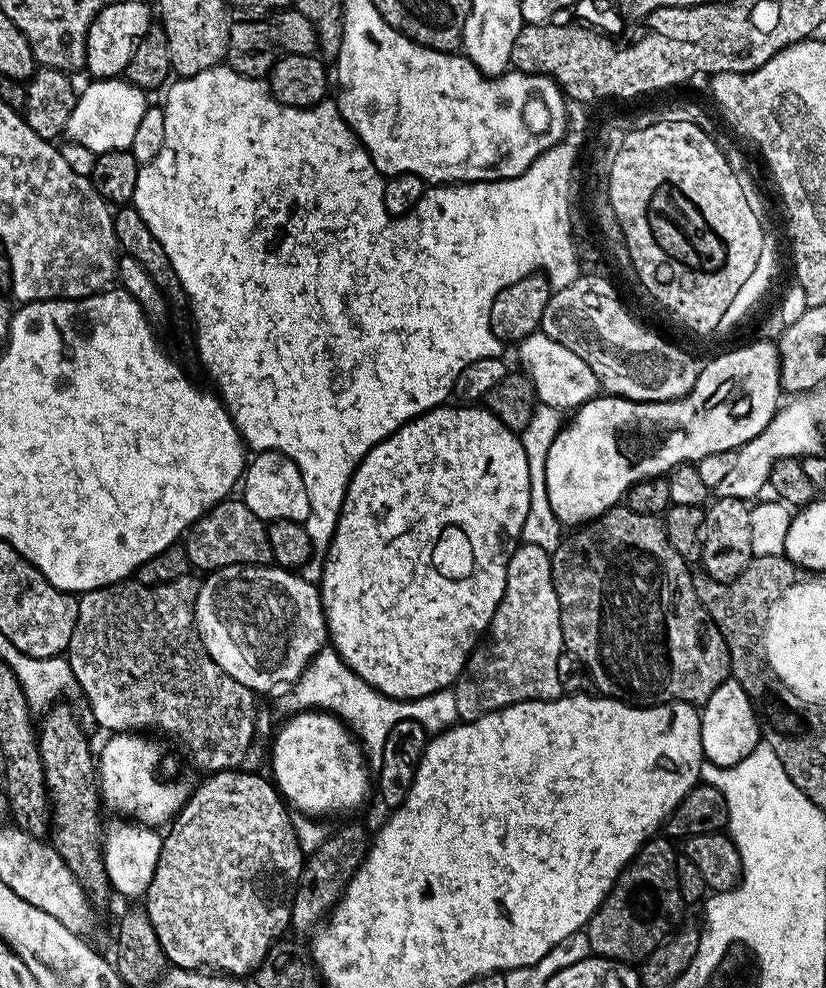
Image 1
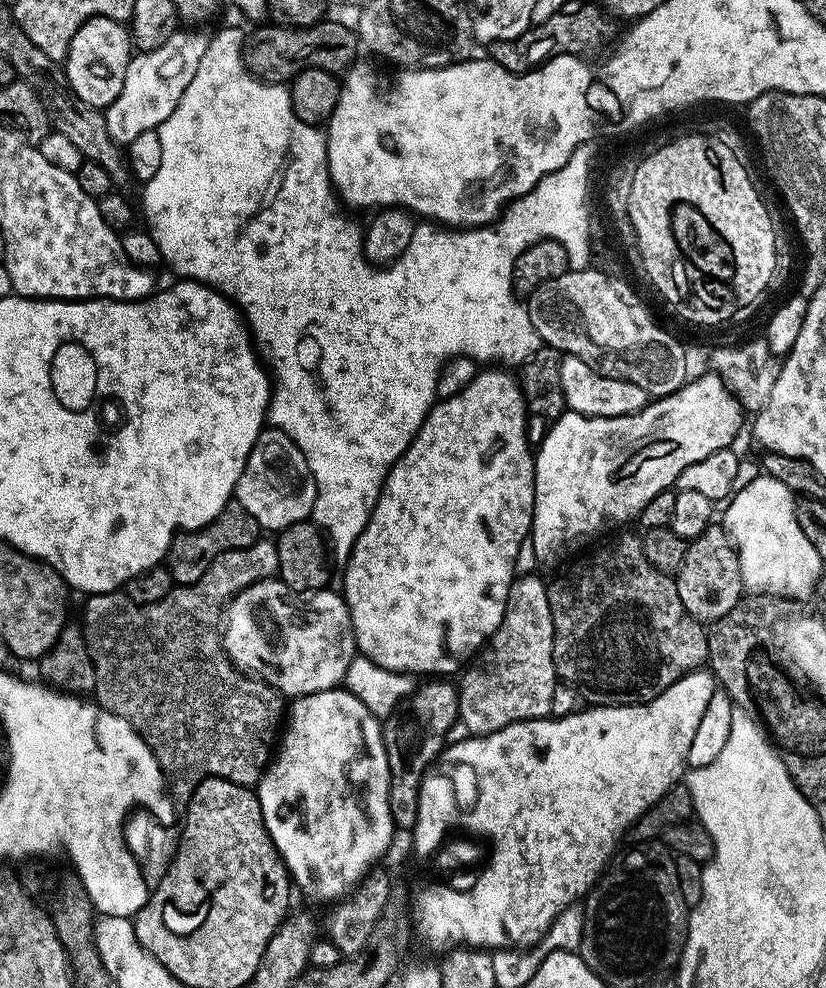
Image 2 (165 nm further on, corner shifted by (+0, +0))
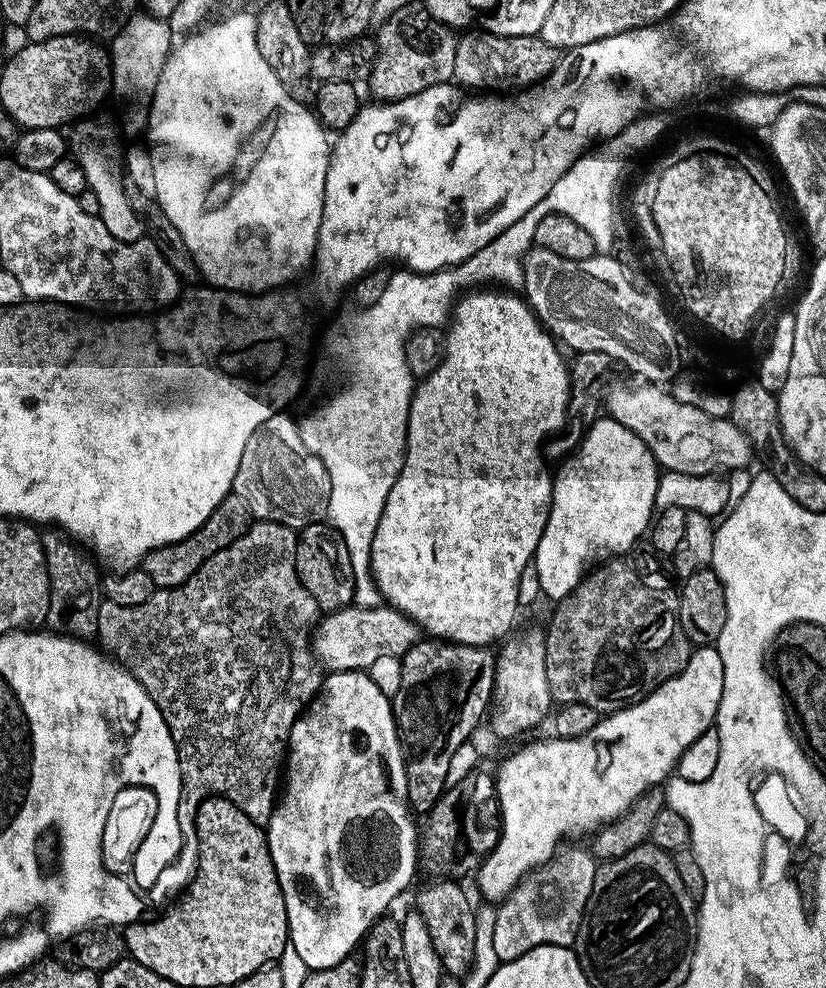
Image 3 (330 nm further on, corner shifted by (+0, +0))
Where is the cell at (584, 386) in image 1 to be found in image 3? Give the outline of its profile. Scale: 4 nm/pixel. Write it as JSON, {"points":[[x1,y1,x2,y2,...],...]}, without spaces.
{"points":[[636,382,640,384,616,384,613,383,606,393,607,415,617,420,622,426,626,426,654,454,657,465,669,472,681,472,682,474,720,474,725,470,748,468,751,465,754,449,752,443,738,430,738,426,731,419,722,416,711,416,702,409,692,404,678,402,671,391,657,386,651,382]]}

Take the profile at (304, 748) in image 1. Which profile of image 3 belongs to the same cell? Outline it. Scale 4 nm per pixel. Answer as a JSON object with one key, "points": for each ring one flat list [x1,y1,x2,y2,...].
{"points":[[367,671,328,672,323,677,316,697,307,704,288,735,286,753,286,775,282,780,282,795,266,825,268,849,278,874,282,898,286,902,288,919,288,943,298,950,309,970,338,966,338,962,349,959,352,952,368,935,368,929,389,911,399,892,408,888,412,875,418,872,418,828,412,825,413,813,408,807,406,794,406,770,404,769,404,750,400,747,400,736,396,733,396,719,392,713,392,702,389,696,382,694,378,686,368,677]]}

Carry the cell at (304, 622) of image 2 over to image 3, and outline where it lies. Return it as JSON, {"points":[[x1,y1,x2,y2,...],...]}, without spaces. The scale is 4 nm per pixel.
{"points":[[349,606,337,612,327,613,315,625,310,636,310,651,316,657,321,669,328,672,358,672,367,670,377,658,404,657,416,644,417,639,416,625,391,606,379,608]]}

